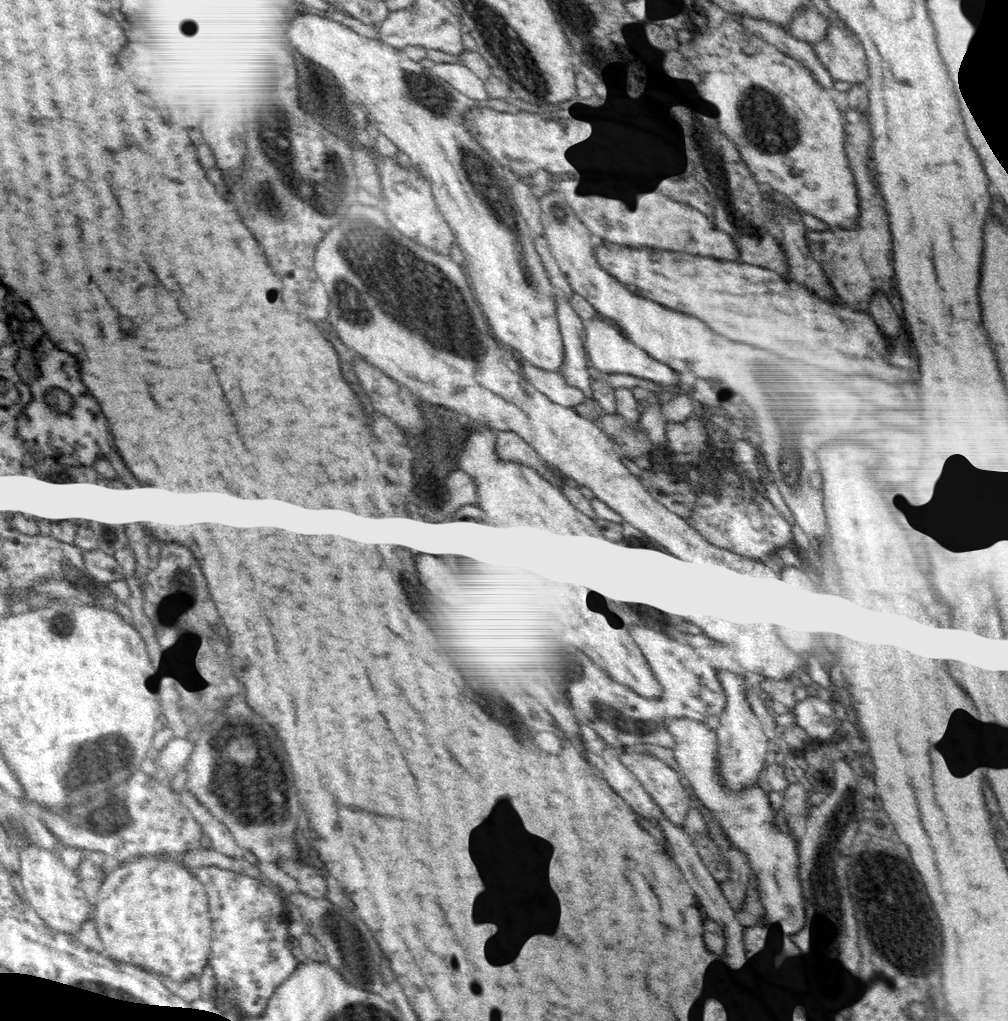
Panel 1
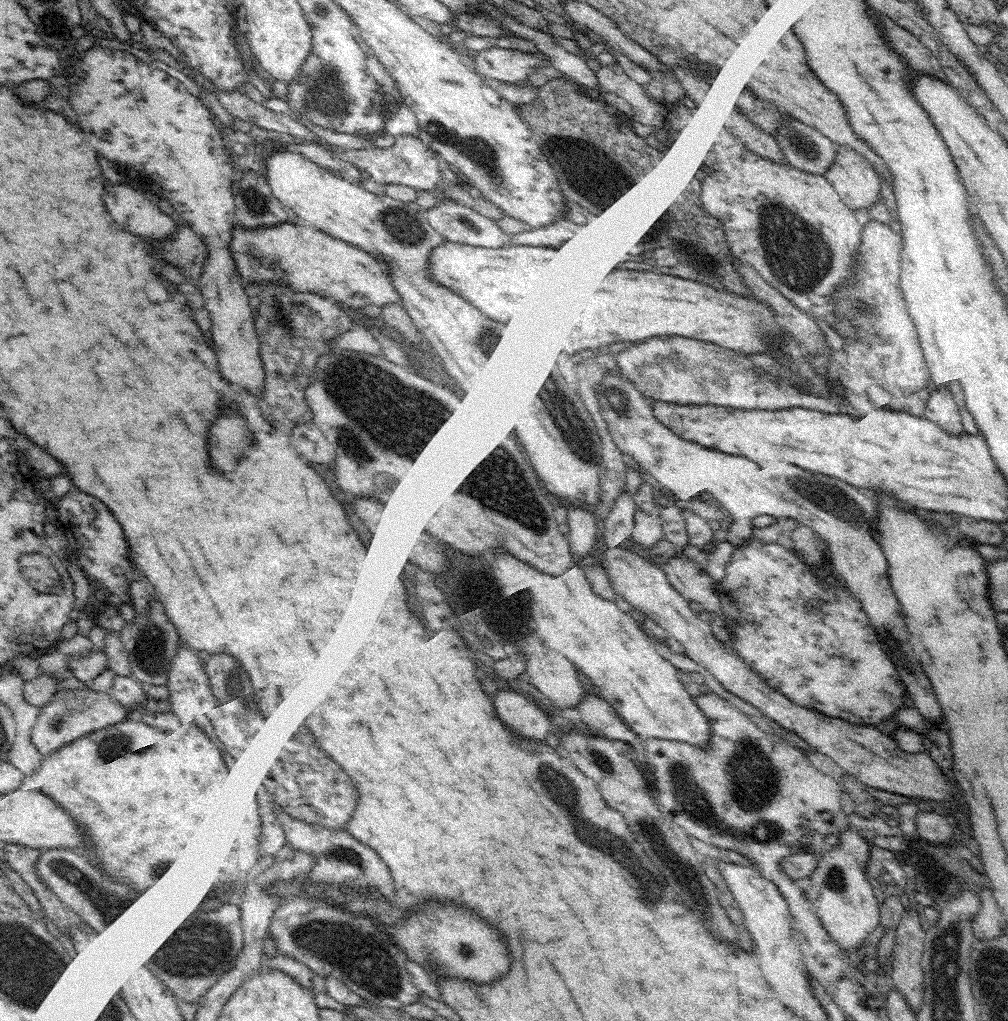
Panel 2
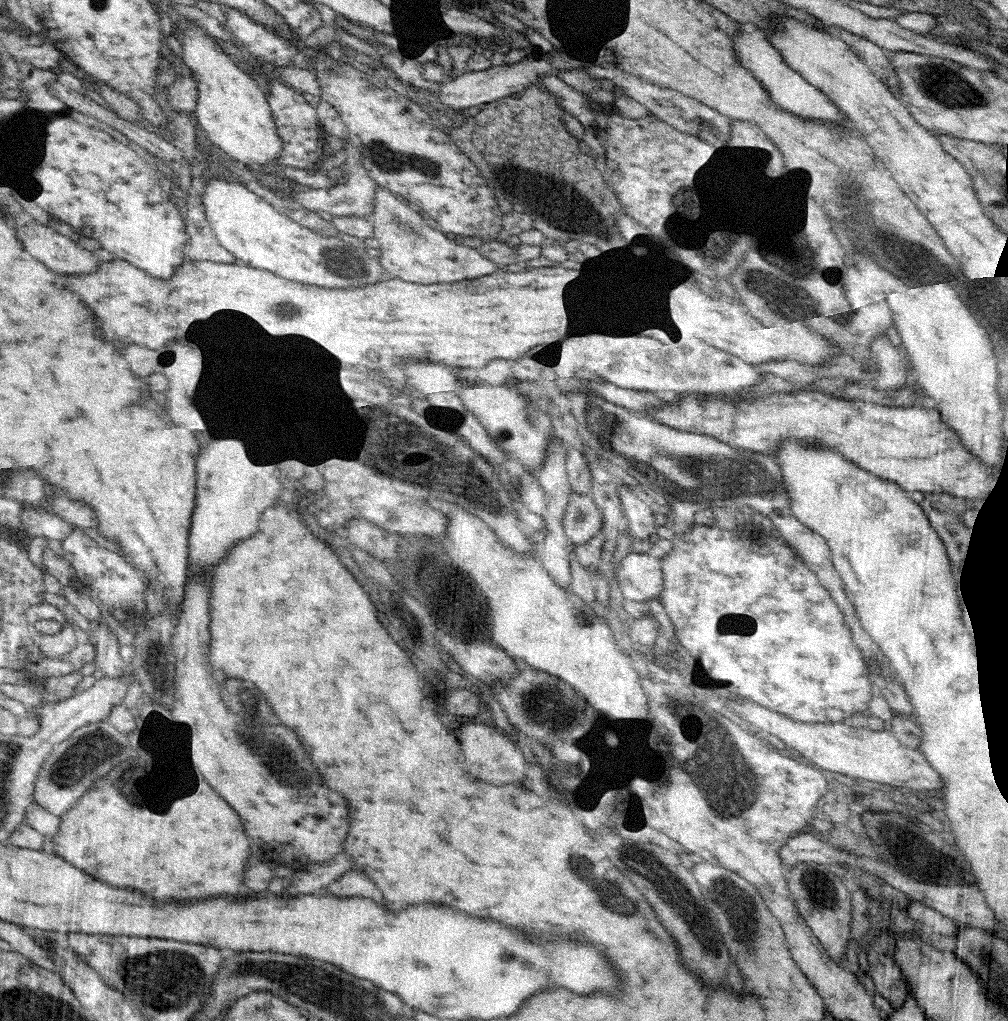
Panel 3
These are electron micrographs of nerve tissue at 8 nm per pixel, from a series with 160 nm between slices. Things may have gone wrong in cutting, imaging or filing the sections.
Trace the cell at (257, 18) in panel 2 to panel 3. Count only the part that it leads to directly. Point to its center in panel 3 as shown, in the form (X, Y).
(230, 107)

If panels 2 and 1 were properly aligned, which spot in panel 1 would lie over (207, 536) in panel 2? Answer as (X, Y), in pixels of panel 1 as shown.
(202, 390)

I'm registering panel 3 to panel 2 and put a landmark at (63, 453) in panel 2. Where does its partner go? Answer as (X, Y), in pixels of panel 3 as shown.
(42, 496)

